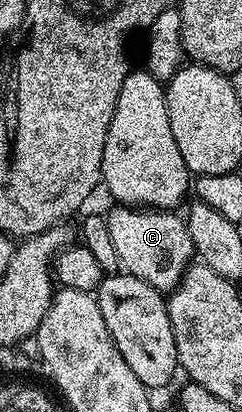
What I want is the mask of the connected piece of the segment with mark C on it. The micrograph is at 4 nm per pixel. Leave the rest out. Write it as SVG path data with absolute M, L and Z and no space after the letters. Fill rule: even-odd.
M113 205L105 215L107 225L111 229L111 242L115 244L115 253L119 253L122 268L128 274L139 277L139 281L147 281L147 285L162 293L177 288L185 271L195 259L191 233L187 229L185 219L177 214L173 209L158 211Z

